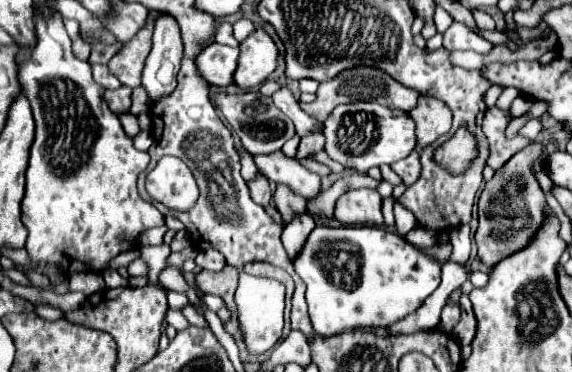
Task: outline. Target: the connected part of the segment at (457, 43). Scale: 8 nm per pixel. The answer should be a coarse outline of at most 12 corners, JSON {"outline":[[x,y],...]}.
{"outline":[[462,23],[444,33],[444,47],[488,55],[494,43],[468,33]]}

